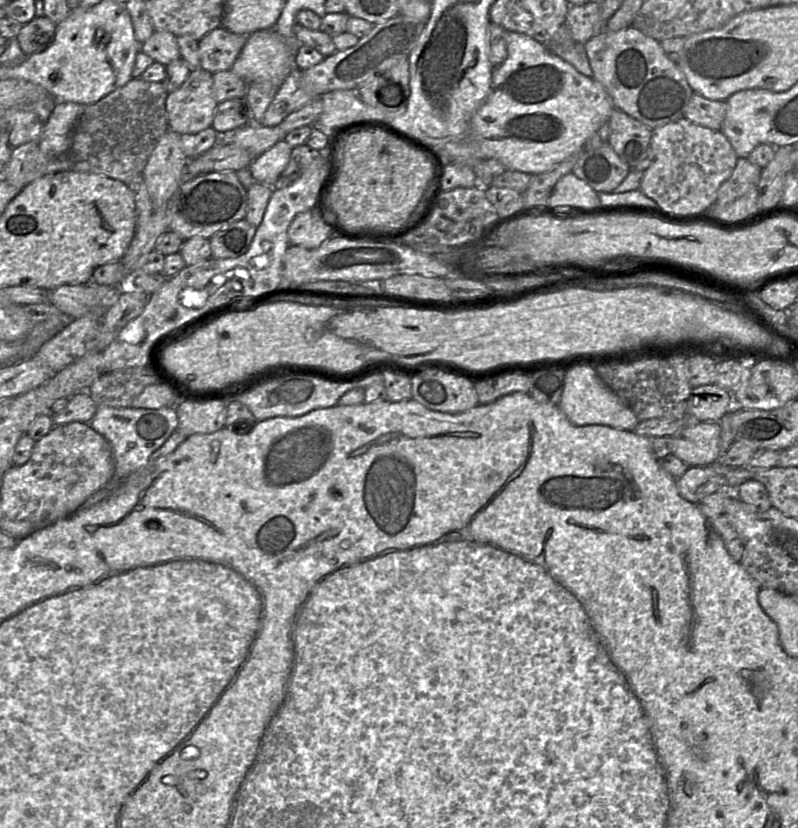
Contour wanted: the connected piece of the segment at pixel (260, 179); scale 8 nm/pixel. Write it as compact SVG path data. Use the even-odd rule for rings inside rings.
M282 139L256 157L249 165L254 180L257 183L273 186L287 167L291 151L292 147Z

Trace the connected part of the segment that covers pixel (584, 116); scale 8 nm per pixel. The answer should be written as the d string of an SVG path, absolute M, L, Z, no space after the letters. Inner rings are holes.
M506 31L506 45L506 59L503 63L493 68L489 96L478 108L471 120L474 161L496 159L509 171L520 171L531 175L545 173L580 149L590 136L596 133L604 124L608 123L610 115L615 107L601 83L592 79L592 77L587 77L578 72L570 63L554 54L546 45L535 41L525 34L512 31Z

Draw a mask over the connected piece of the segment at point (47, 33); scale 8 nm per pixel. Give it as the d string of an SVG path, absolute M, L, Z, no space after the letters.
M34 17L24 24L18 33L17 42L27 57L44 49L53 40L57 25L48 17Z

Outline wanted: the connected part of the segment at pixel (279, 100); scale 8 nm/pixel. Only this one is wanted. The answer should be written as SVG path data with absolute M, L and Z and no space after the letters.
M298 68L294 69L284 80L268 106L260 125L265 127L276 126L289 114L316 99L301 88L300 71Z

